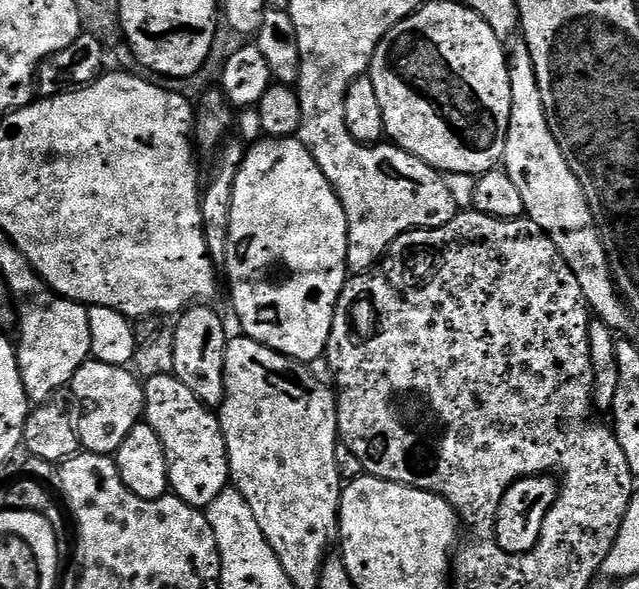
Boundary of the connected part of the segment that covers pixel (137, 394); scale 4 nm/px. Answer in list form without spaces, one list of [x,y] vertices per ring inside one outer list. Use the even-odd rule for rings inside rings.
[[[89,359],[85,365],[78,367],[70,386],[70,394],[76,400],[74,420],[81,450],[97,453],[103,457],[114,455],[118,447],[122,447],[122,439],[130,435],[134,426],[141,424],[144,417],[144,386],[141,378],[137,377],[131,368],[123,365],[111,365],[95,359]]]

